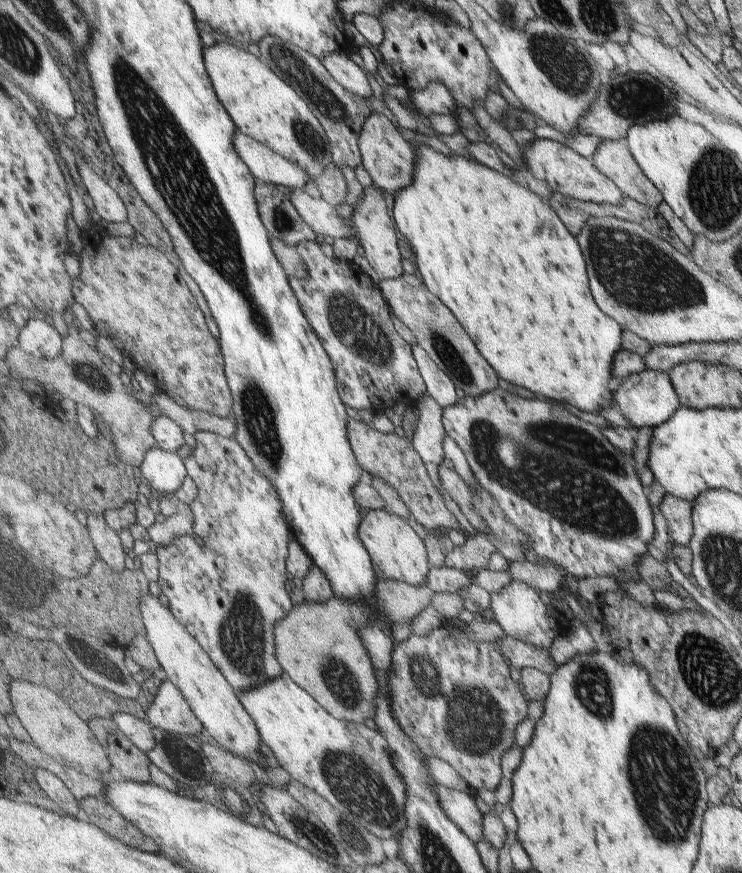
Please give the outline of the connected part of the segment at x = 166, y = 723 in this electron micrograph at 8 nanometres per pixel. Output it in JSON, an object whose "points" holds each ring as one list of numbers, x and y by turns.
{"points":[[169,678,161,684,145,718,153,727,189,737,204,727,184,692]]}

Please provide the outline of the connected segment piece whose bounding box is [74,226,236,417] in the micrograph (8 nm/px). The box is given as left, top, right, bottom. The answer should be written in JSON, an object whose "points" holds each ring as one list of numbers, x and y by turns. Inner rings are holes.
{"points":[[97,226,97,228,89,228,81,232,81,238,83,242,83,249,79,255,81,263,81,271,76,279,74,279,74,292,75,301,85,310,88,318,92,321,92,324,99,334,109,338,115,346,117,346,117,340,119,340,119,346,121,346,121,354,129,354,133,362,135,362,138,368,145,371,152,380,155,382,158,389,163,390,169,396,173,396,175,400,181,398,186,403,187,407,191,409,197,409,205,411,211,414,216,414,222,417,232,417,234,412,234,405,236,400,233,396,232,388,230,387,228,376,226,375,226,360,222,353,220,342,215,340,215,336,209,332,209,326,207,326,207,320,205,320,205,314,201,312,191,288,187,286,187,282,183,282,183,279,179,277,179,270,169,262,169,258,161,252,158,248,153,246,145,246,145,244,139,244,134,238,129,237,115,237,110,235,103,226]]}

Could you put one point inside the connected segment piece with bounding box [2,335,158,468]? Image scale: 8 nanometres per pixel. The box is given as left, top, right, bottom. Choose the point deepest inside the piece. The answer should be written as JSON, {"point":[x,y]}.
{"point":[79,373]}

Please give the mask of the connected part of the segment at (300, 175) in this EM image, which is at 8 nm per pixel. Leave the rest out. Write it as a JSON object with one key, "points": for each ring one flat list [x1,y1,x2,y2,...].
{"points":[[239,129,236,130,234,138,241,160,248,164,257,182,285,186,290,190,303,189,309,180,314,182,301,165,287,160,266,144,247,136]]}

